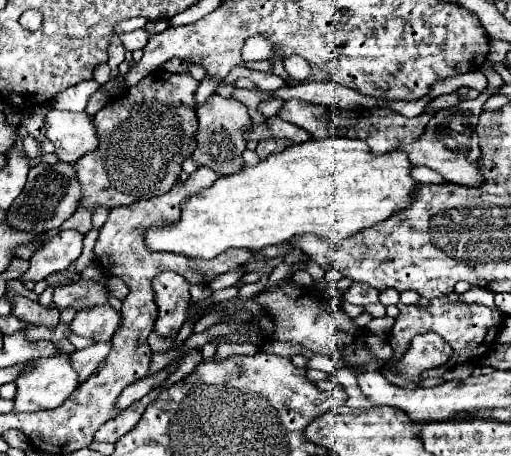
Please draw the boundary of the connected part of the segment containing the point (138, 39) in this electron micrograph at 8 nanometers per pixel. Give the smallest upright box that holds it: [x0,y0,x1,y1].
[119,29,149,51]

